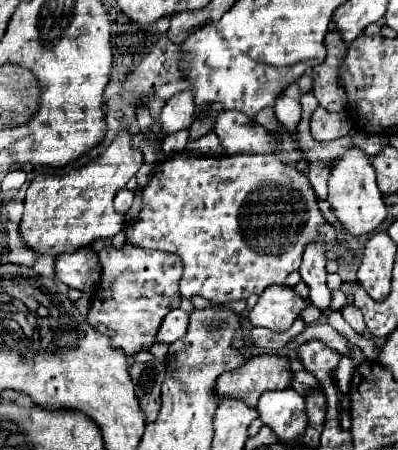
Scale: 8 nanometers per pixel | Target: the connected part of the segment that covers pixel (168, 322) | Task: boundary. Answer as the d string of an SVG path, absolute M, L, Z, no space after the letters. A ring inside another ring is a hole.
M174 309L162 321L156 341L158 343L174 343L176 339L186 335L186 329L188 329L188 313L184 313L182 309Z

